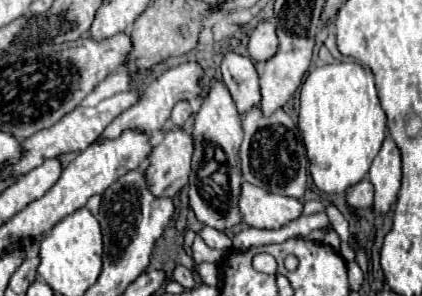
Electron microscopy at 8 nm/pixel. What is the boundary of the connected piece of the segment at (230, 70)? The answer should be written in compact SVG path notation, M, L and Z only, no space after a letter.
M235 52L225 54L223 62L221 62L221 74L223 74L223 82L229 88L233 102L241 114L261 102L259 76L257 76L253 62L247 56L241 56Z

